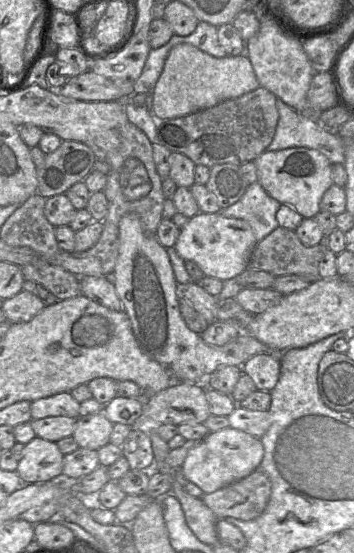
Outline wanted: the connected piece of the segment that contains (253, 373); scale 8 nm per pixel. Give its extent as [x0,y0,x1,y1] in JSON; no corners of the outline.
[241,354,281,392]

